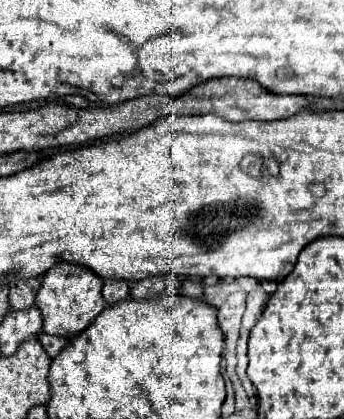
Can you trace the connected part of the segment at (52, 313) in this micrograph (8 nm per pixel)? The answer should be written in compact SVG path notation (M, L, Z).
M57 263L53 269L49 269L43 275L43 283L35 299L43 315L43 331L67 339L85 331L85 327L89 327L93 319L107 307L101 289L103 289L103 279L95 275L91 269L71 263Z

